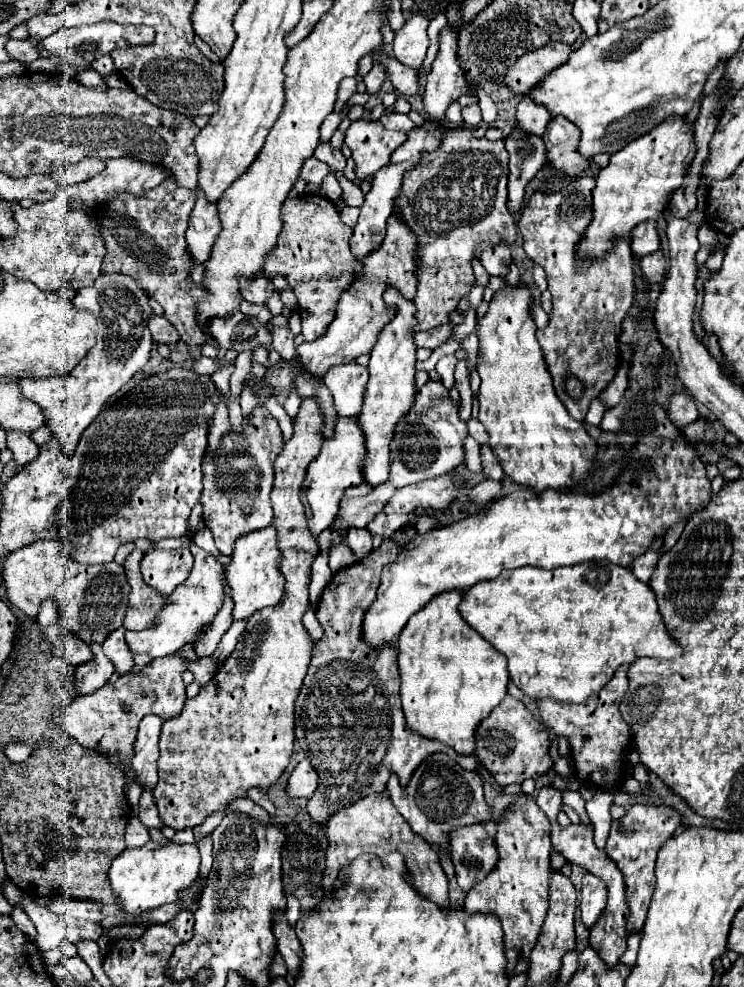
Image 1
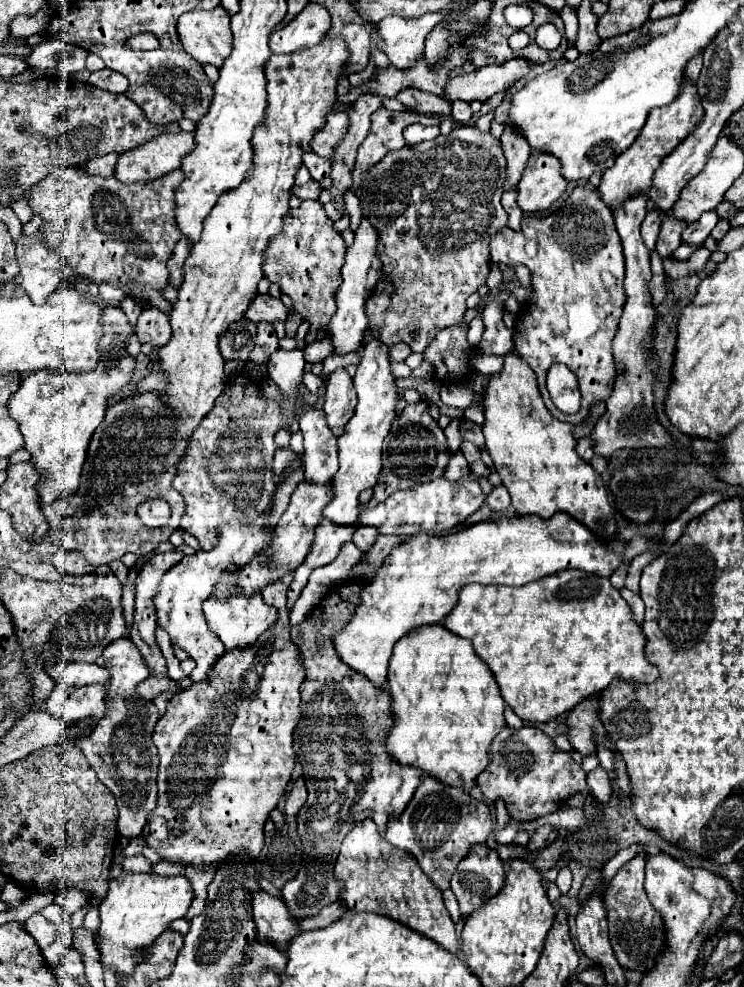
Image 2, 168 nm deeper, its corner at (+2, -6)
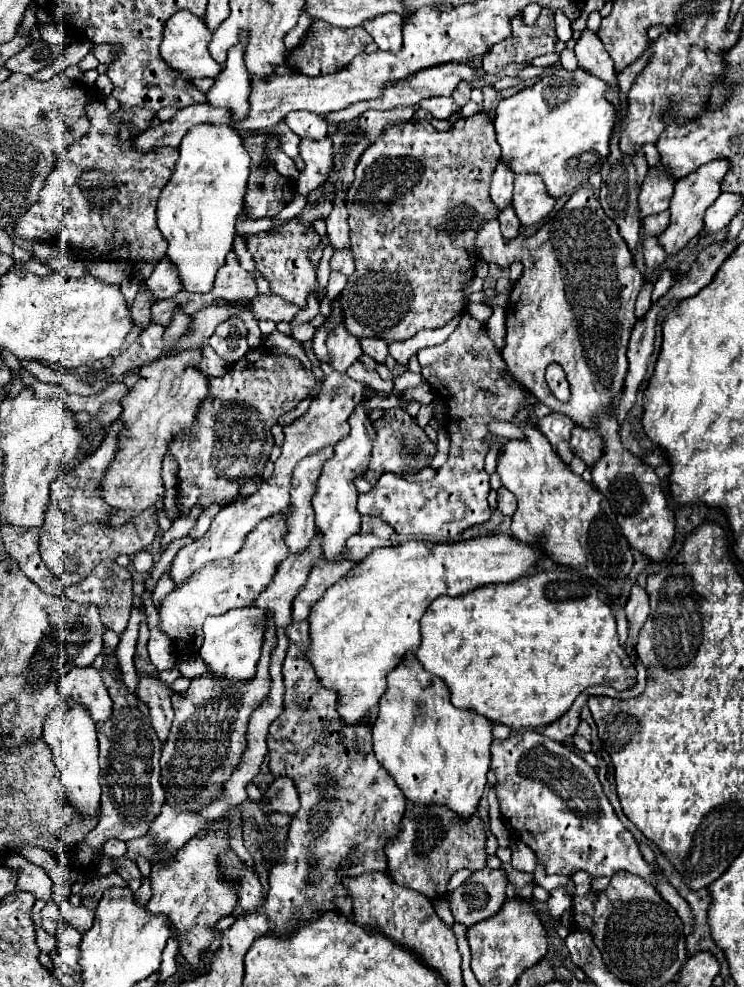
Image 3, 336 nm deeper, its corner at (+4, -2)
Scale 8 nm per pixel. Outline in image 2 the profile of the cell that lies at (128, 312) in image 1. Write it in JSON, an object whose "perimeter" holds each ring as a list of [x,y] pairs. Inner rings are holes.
{"perimeter":[[[103,309],[105,337],[101,341],[103,357],[99,365],[89,373],[68,373],[59,370],[41,370],[23,379],[19,391],[9,399],[9,415],[19,423],[19,431],[25,441],[25,449],[31,453],[29,463],[37,469],[39,481],[37,503],[43,507],[53,503],[61,495],[71,495],[79,487],[83,463],[91,435],[99,427],[107,411],[107,399],[129,385],[135,357],[125,353],[125,339],[131,333],[131,325],[121,309]]]}

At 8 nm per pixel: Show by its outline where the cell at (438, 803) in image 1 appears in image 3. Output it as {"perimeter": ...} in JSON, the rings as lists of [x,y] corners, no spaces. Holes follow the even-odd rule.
{"perimeter":[[[411,807],[401,819],[397,837],[385,847],[389,873],[395,883],[411,887],[429,899],[441,899],[455,871],[477,871],[485,867],[485,839],[485,821],[479,815],[455,819],[447,807]]]}

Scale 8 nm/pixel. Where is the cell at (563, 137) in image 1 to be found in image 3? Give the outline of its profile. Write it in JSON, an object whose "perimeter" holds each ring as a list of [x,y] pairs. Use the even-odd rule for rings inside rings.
{"perimeter":[[[517,175],[513,191],[513,207],[521,225],[535,225],[543,221],[555,207],[555,199],[547,195],[543,179],[537,175]]]}

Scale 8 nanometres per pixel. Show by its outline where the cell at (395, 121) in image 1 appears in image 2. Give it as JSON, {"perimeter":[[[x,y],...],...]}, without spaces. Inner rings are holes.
{"perimeter":[[[415,123],[415,125],[409,125],[405,131],[405,141],[407,145],[415,145],[415,143],[421,143],[425,139],[435,139],[439,135],[439,125],[433,125],[433,127],[427,127],[427,125],[421,125],[421,123]]]}

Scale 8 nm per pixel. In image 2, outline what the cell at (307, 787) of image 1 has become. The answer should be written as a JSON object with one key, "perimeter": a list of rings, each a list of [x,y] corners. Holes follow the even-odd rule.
{"perimeter":[[[299,777],[293,787],[291,787],[291,793],[287,795],[287,801],[285,801],[285,813],[287,815],[297,815],[299,813],[299,807],[303,807],[307,799],[307,789],[305,789],[305,779]]]}

